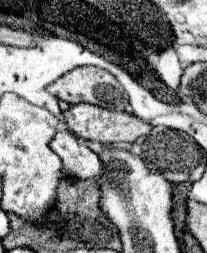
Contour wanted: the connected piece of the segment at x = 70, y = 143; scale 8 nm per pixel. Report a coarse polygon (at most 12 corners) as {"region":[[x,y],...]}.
{"region":[[59,130],[51,150],[63,160],[65,176],[97,178],[101,162],[77,142]]}

